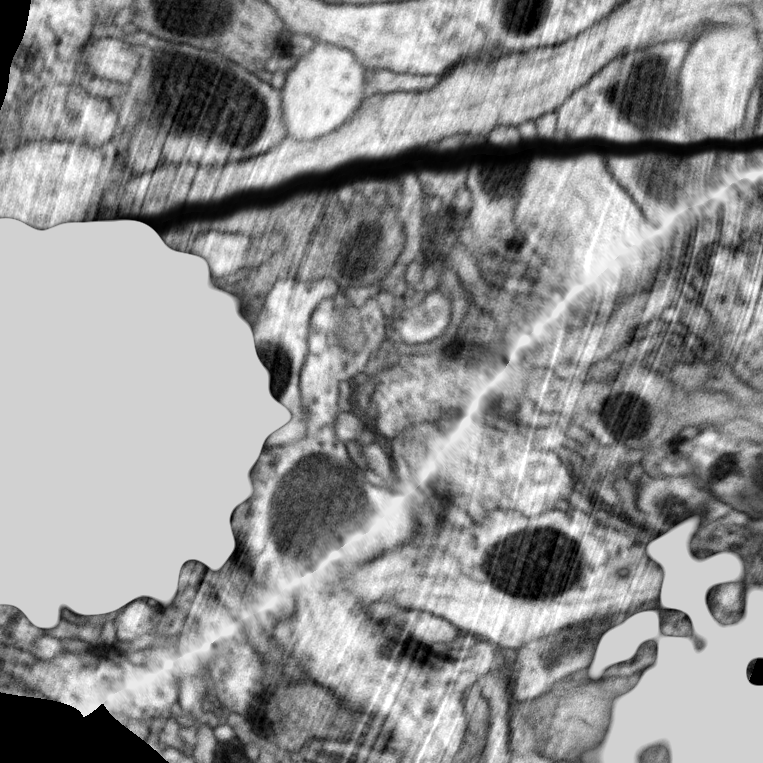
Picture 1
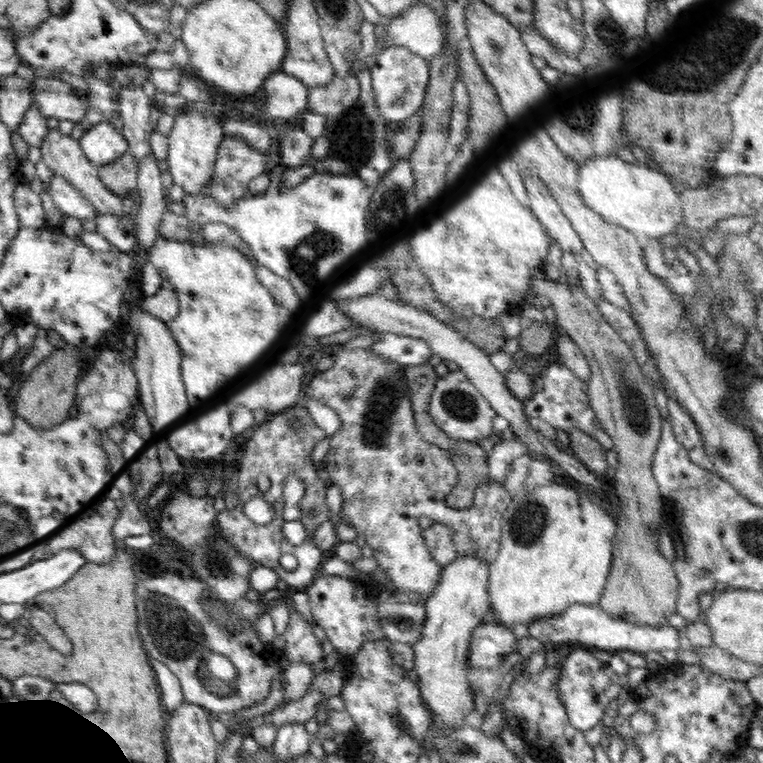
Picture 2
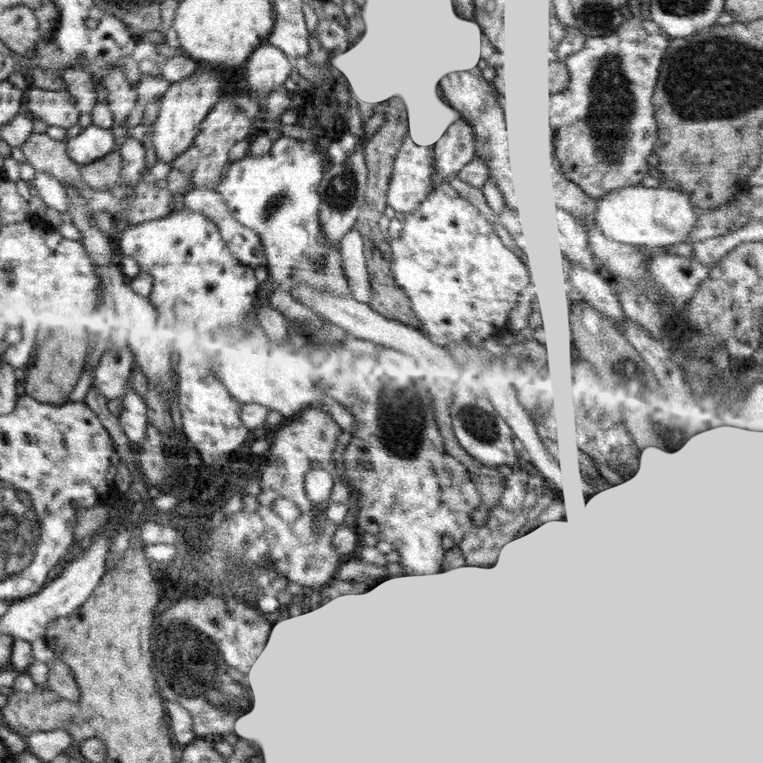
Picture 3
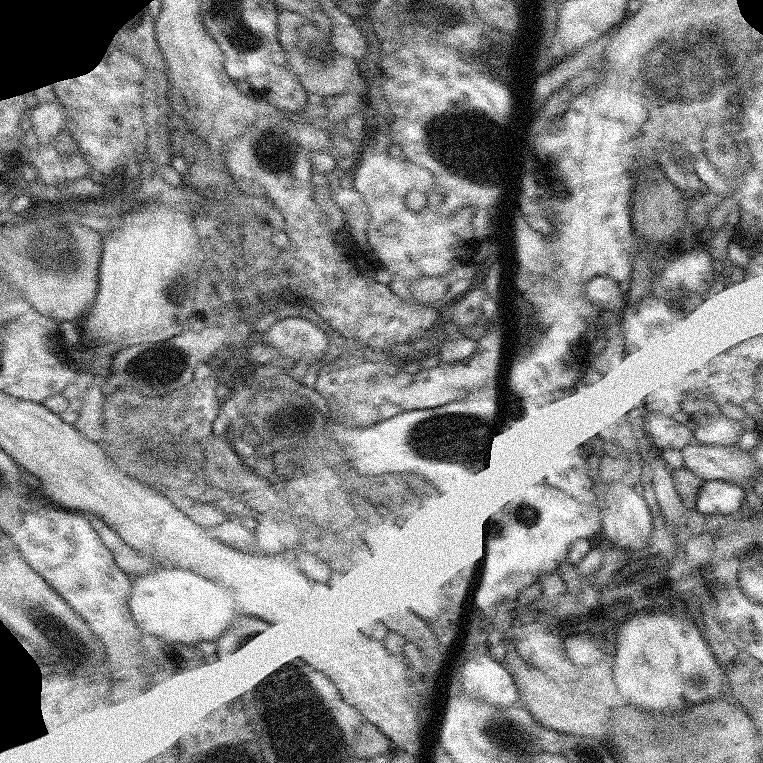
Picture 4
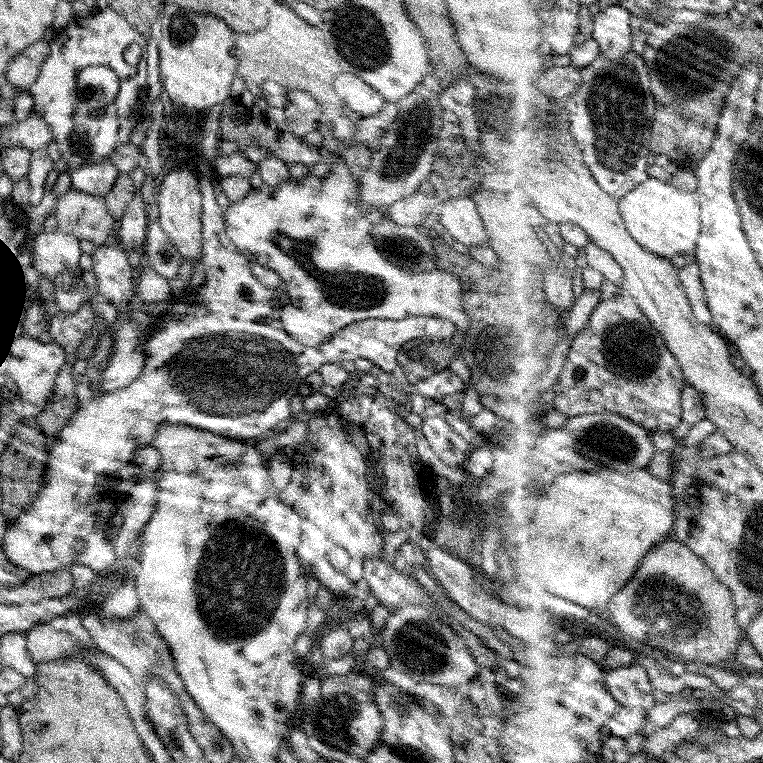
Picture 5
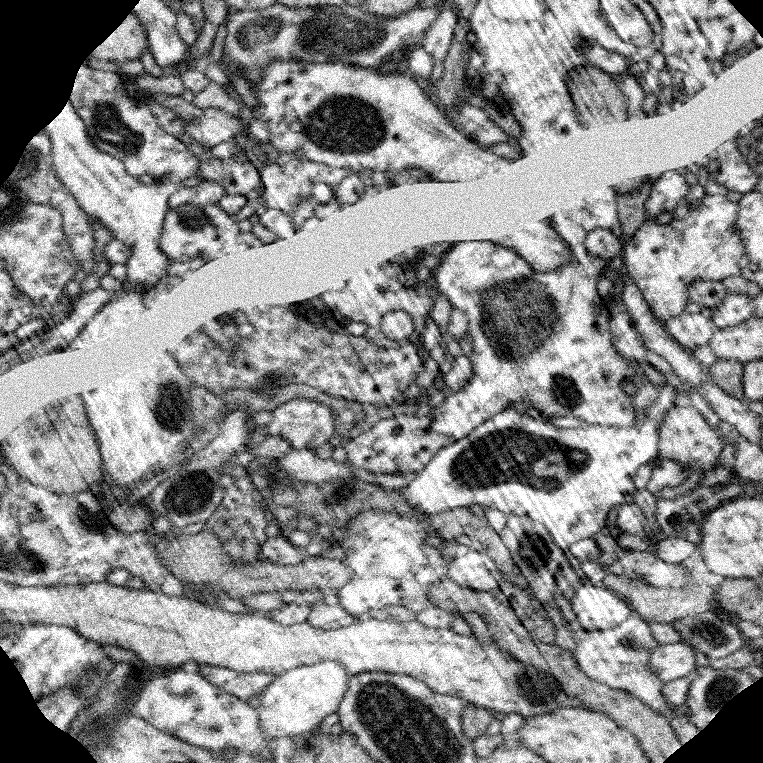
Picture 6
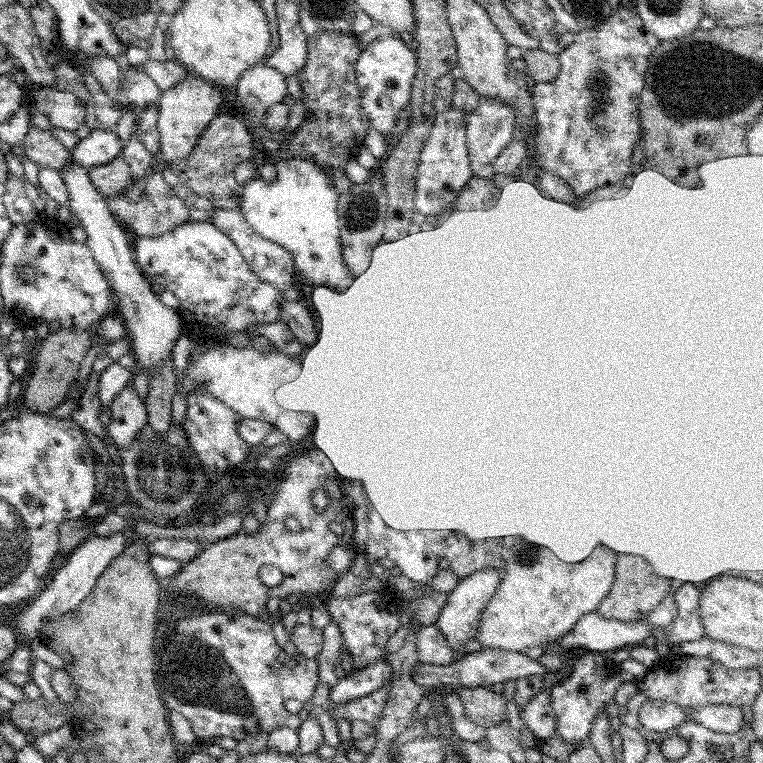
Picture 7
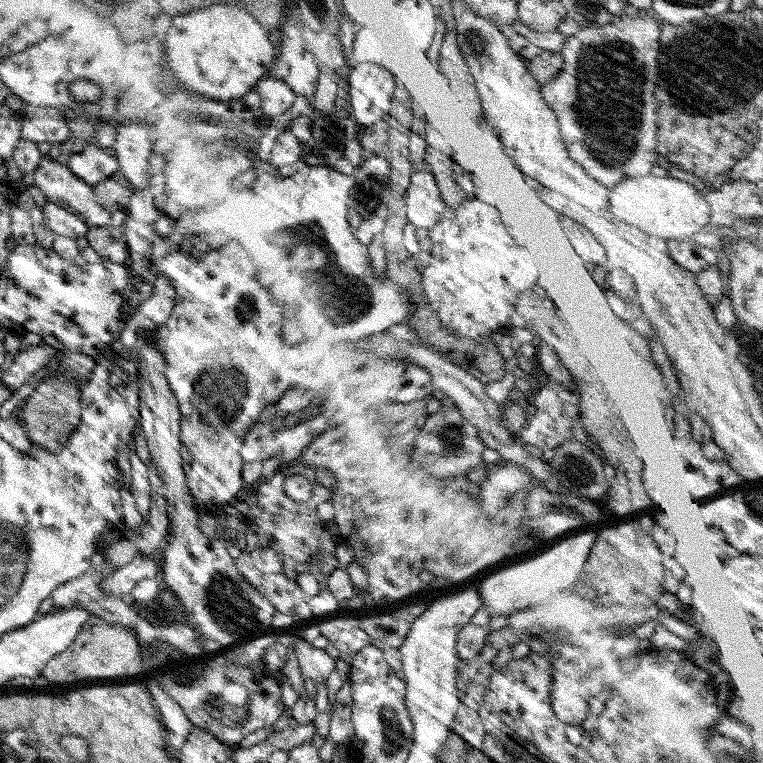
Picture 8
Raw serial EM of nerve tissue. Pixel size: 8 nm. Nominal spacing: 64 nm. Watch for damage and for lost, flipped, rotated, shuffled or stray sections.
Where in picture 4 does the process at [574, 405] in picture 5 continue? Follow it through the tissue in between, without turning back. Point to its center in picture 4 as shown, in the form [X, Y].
[185, 414]

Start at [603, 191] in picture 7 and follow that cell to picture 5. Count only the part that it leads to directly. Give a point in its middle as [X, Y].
[660, 219]

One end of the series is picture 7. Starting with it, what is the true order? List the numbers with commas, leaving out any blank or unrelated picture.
7, 3, 2, 8, 6, 4, 1, 5

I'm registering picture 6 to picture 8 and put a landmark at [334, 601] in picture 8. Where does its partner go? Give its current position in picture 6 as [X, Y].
[275, 203]

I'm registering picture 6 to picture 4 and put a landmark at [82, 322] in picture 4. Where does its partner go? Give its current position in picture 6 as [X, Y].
[97, 485]

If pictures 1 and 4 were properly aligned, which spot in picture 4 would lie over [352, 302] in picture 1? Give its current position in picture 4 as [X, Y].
[329, 401]

